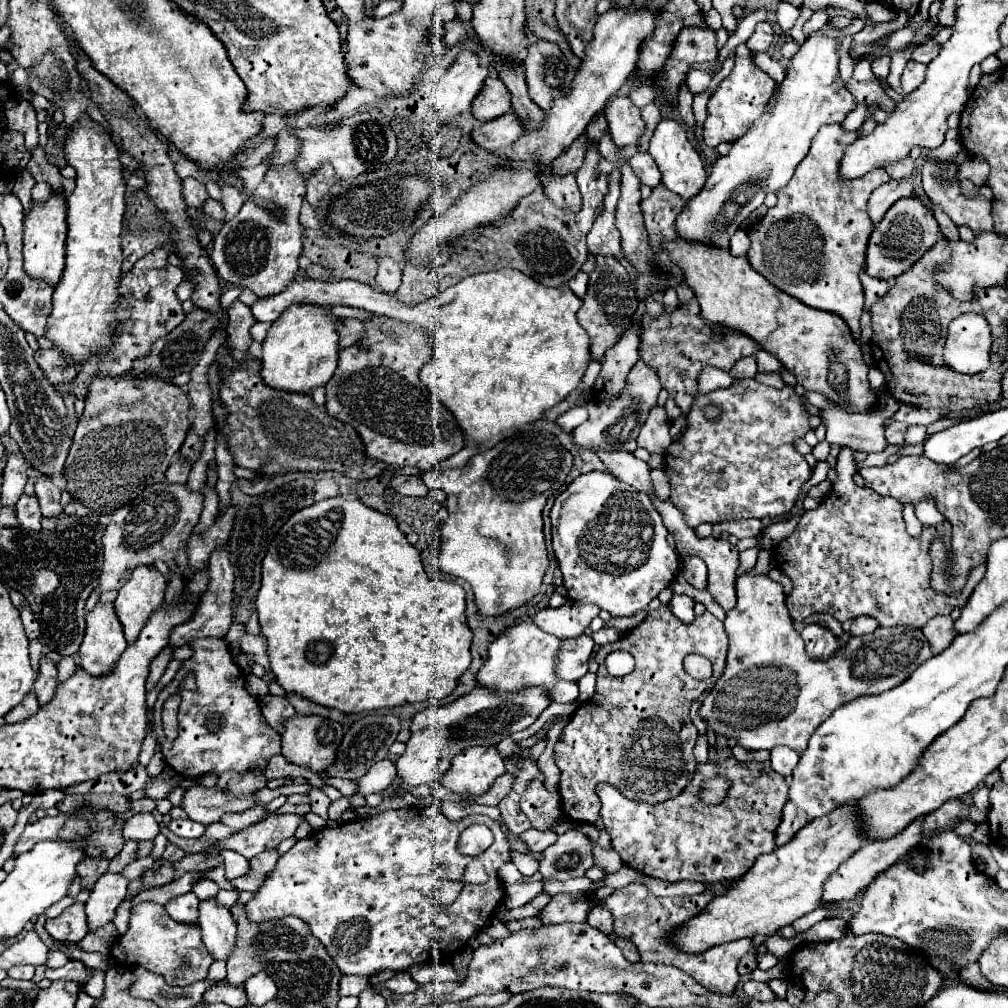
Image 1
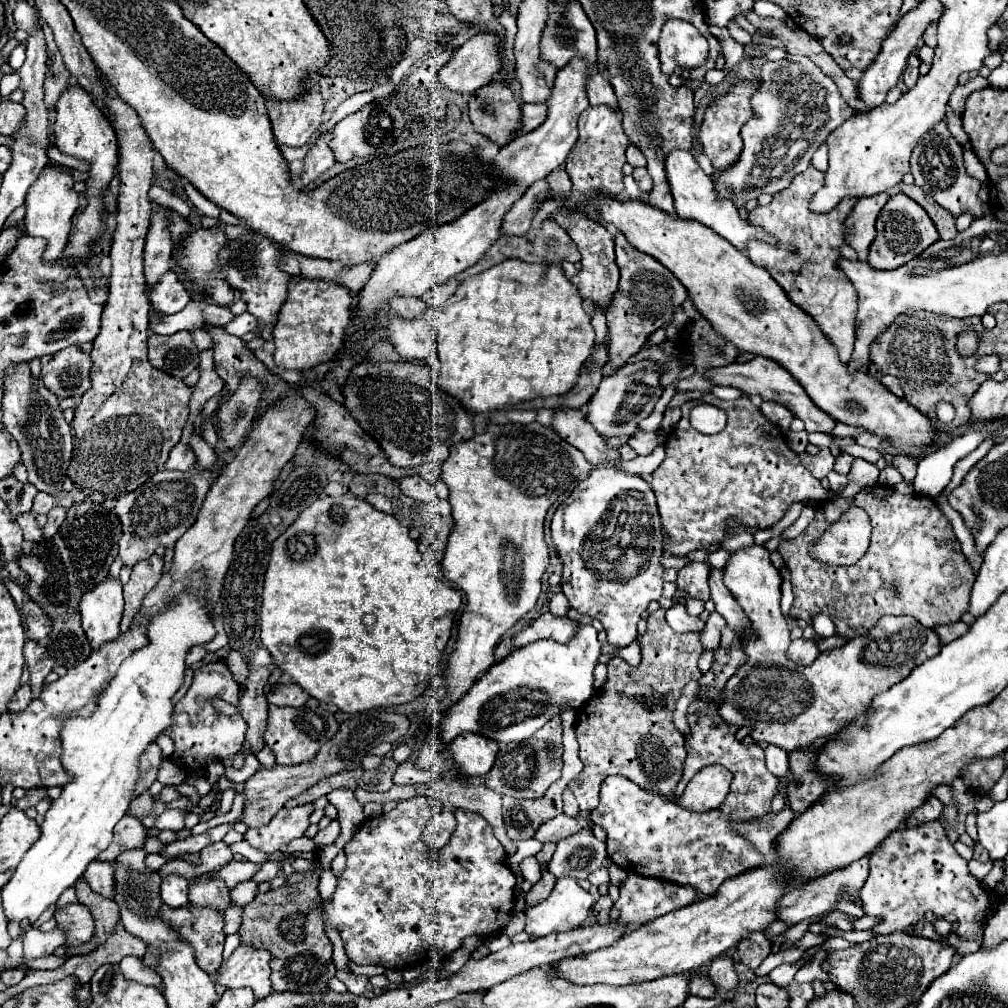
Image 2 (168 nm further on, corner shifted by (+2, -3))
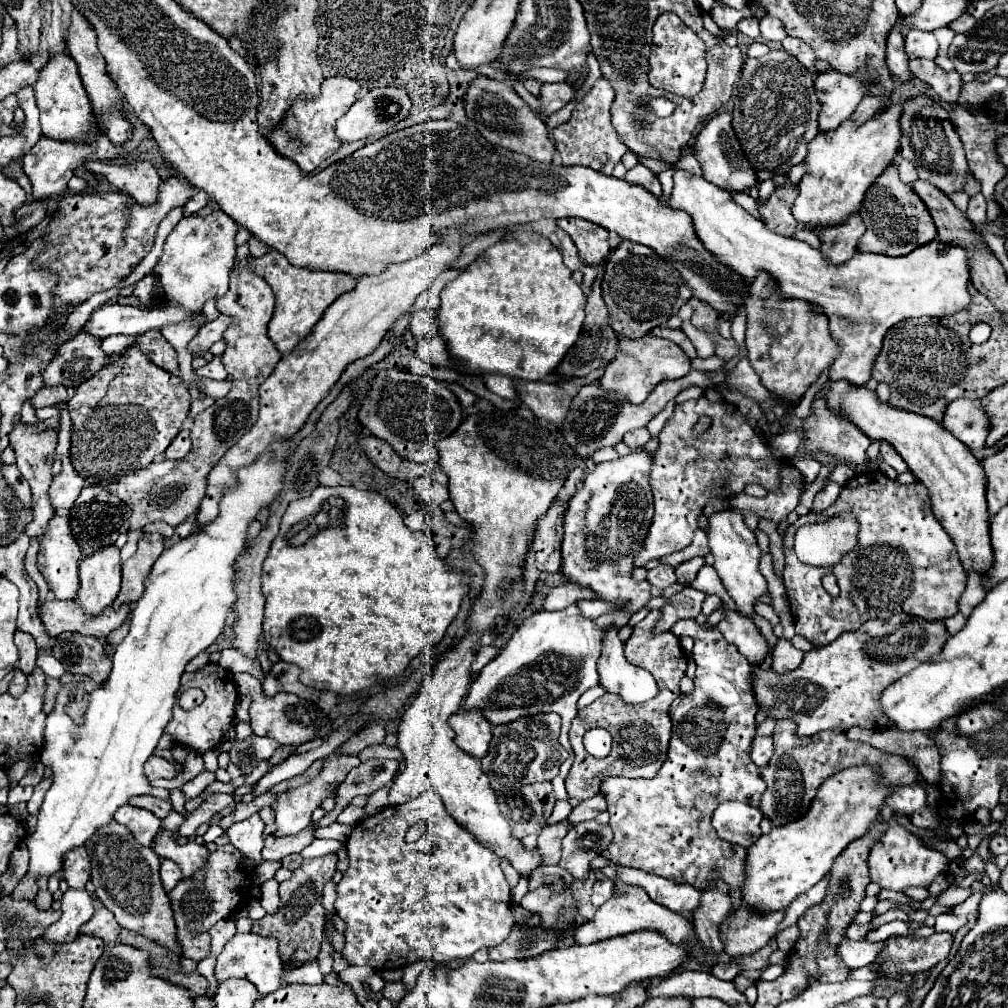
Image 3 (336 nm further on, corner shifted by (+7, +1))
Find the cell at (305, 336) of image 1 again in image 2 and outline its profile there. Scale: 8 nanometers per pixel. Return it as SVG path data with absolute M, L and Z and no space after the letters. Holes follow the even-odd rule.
M291 277L287 305L283 305L279 321L273 329L273 357L277 365L295 371L307 371L315 365L327 363L343 345L343 333L351 325L351 303L351 291L335 281Z

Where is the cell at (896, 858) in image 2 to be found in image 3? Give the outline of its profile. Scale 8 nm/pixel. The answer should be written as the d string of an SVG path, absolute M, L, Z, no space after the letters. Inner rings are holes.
M890 817L886 823L888 823L888 829L874 843L874 847L870 849L870 855L868 855L870 881L878 883L882 889L894 889L900 893L904 893L904 889L908 889L908 887L928 889L938 875L946 873L946 869L948 869L946 855L920 843L906 827L902 827L898 823L896 817Z

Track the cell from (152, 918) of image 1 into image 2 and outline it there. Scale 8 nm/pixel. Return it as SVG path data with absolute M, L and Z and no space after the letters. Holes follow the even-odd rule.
M189 903L187 907L171 909L167 905L161 907L161 917L177 929L183 939L187 939L195 947L197 965L213 975L223 961L223 943L225 943L225 915L219 911L211 911L211 907L195 907Z

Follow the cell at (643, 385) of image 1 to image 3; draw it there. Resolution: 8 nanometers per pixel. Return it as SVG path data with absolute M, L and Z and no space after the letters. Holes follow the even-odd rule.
M644 335L640 339L640 345L636 345L632 351L624 351L620 349L616 359L606 367L604 377L600 379L602 389L606 391L616 391L620 395L624 395L632 405L640 405L644 403L644 399L648 397L648 393L666 379L680 379L682 375L688 375L690 371L690 359L688 355L672 341L668 339L658 339L652 335Z

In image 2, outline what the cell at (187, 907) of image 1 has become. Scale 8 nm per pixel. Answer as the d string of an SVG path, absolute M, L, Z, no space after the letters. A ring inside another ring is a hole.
M167 875L161 885L161 899L169 907L185 907L187 899L187 879L181 875Z

